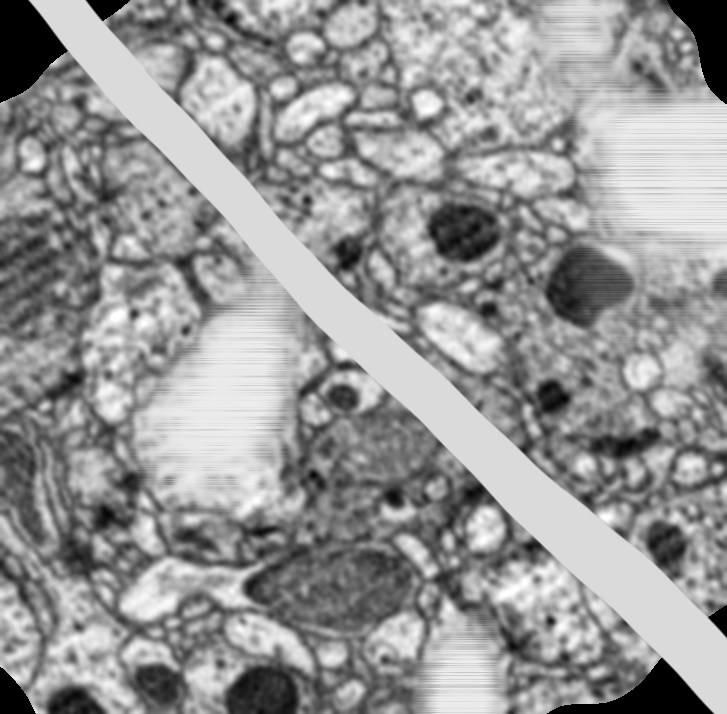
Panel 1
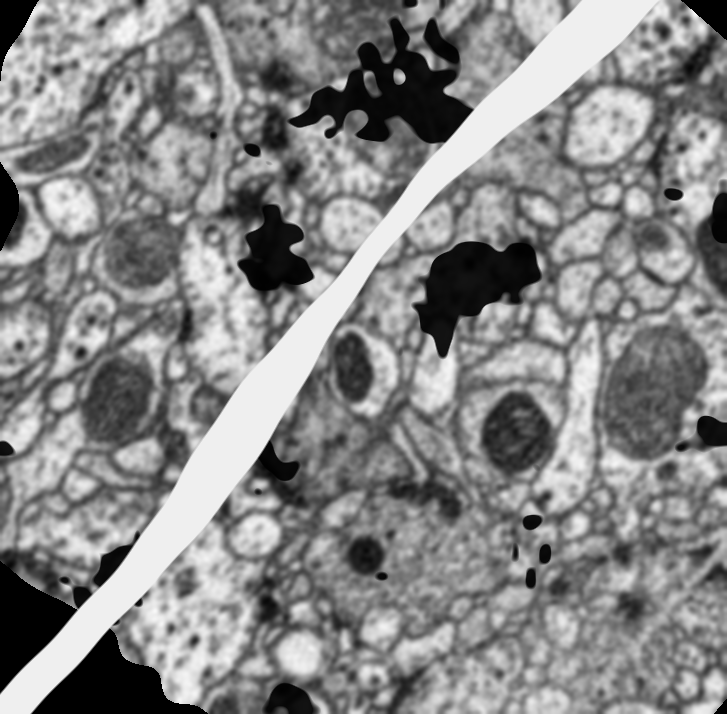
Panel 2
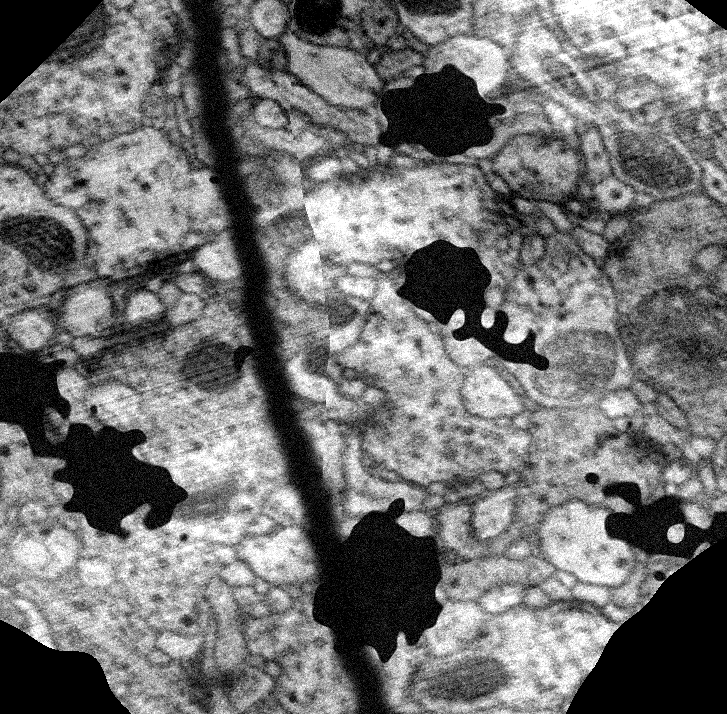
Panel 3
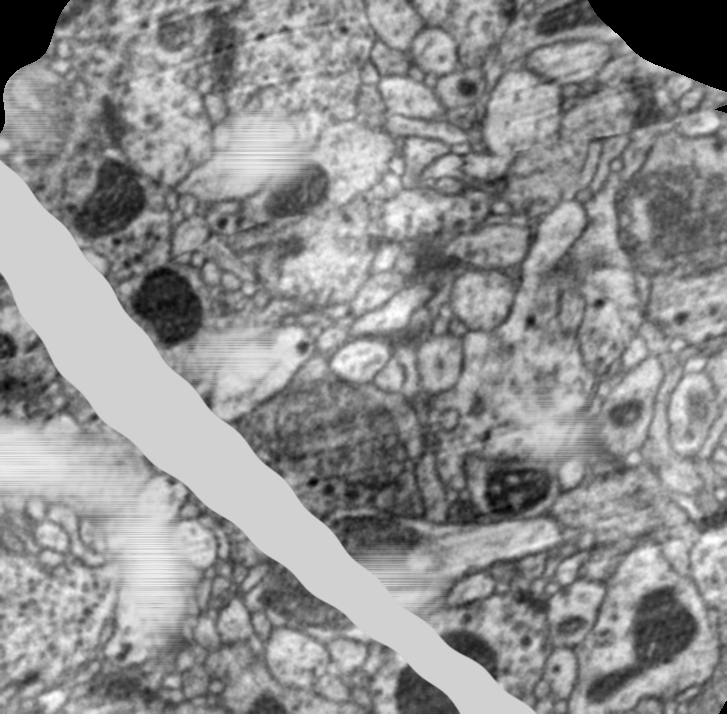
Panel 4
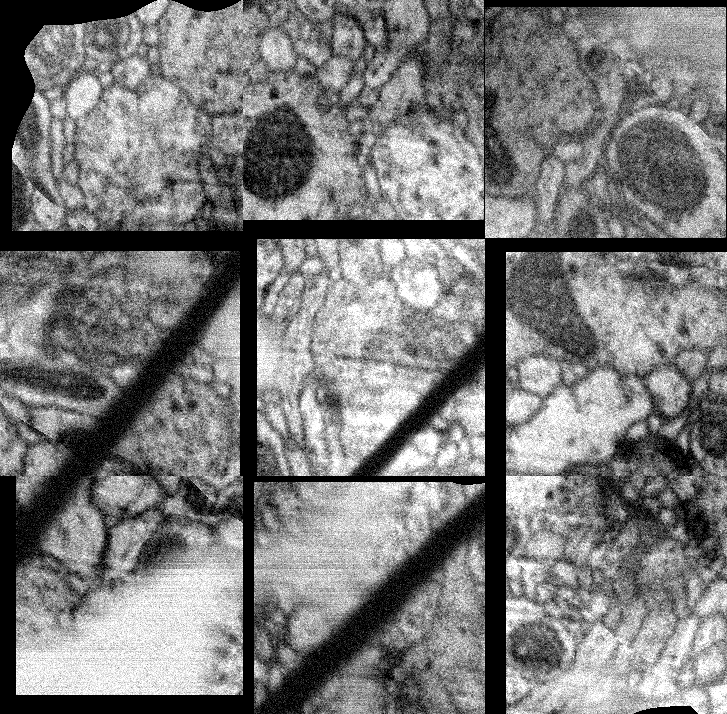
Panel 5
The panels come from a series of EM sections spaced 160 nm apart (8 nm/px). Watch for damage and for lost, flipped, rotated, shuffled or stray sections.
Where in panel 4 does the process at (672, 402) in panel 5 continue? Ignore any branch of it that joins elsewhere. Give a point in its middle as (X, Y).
(235, 623)

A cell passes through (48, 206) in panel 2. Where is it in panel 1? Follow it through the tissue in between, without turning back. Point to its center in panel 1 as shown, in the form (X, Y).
(342, 591)

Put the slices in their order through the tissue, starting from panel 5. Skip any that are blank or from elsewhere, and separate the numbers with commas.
5, 4, 1, 3, 2

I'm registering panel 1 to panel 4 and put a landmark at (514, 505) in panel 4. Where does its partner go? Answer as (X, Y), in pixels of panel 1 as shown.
(195, 546)

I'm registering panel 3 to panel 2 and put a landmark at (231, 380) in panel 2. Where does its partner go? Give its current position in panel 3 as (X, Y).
(288, 276)

